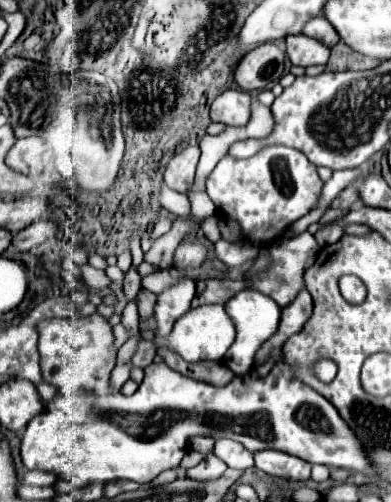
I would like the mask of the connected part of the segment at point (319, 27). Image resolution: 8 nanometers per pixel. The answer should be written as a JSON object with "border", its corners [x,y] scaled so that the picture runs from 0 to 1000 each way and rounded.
{"border":[[[811,32],[811,36],[790,40],[785,52],[775,56],[775,68],[811,76],[816,84],[826,84],[826,88],[841,92],[841,96],[852,96],[852,92],[867,84],[867,68],[862,68],[857,56],[841,48],[841,40],[826,36],[826,32]]]}

